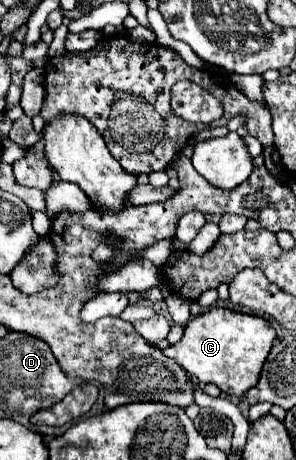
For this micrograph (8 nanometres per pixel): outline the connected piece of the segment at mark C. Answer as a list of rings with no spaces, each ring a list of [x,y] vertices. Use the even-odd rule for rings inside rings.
[[[212,307],[206,313],[192,317],[182,339],[176,345],[166,347],[164,355],[172,357],[200,383],[214,383],[222,393],[240,397],[258,383],[262,365],[272,349],[274,339],[276,331],[266,319],[224,307]]]

